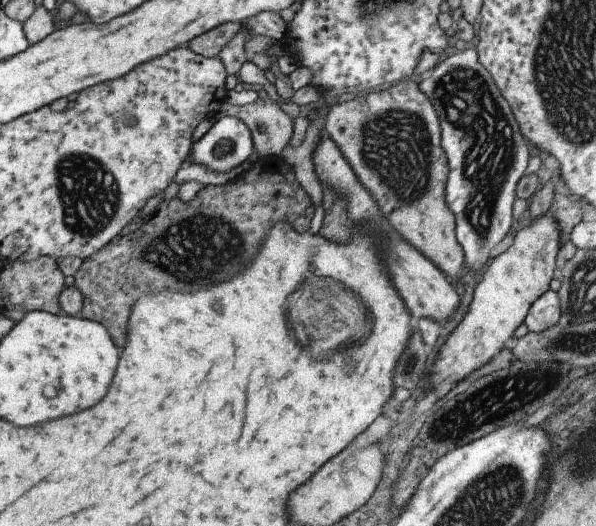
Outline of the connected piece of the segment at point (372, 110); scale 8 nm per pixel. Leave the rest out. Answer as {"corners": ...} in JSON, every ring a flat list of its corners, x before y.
{"corners":[[414,78,401,80,387,85,381,91,371,91,367,95,359,95,343,103,335,103,329,107,325,115,324,129,329,133,329,138,339,149,353,173,357,175,359,183,371,193,387,223,395,231,399,231,401,237,405,237,407,243,411,243,421,255,425,255,433,265,437,265,437,269,448,273,450,279,454,279,453,275,458,273,457,280,459,280,464,265,464,255,461,245,455,240,453,213,447,209,447,203,443,201,445,199,443,183,447,175,447,165,439,145,439,119,427,95,419,91,417,84]]}

